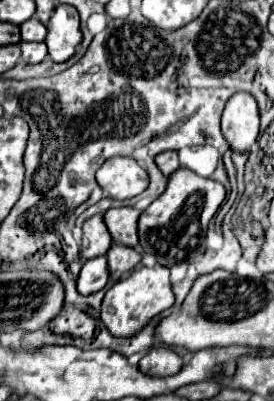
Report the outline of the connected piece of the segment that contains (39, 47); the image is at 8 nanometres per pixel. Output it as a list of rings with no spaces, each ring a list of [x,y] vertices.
[[[20,43],[22,47],[22,59],[26,63],[40,63],[46,59],[46,43]]]

